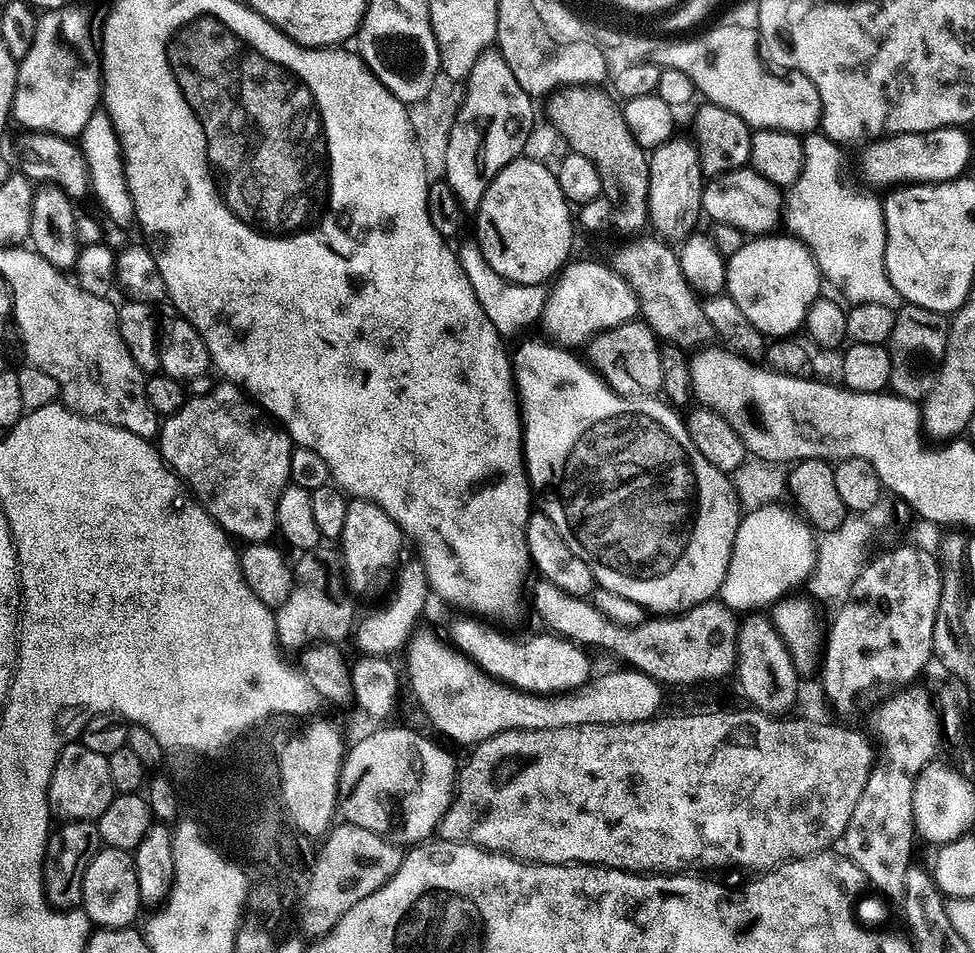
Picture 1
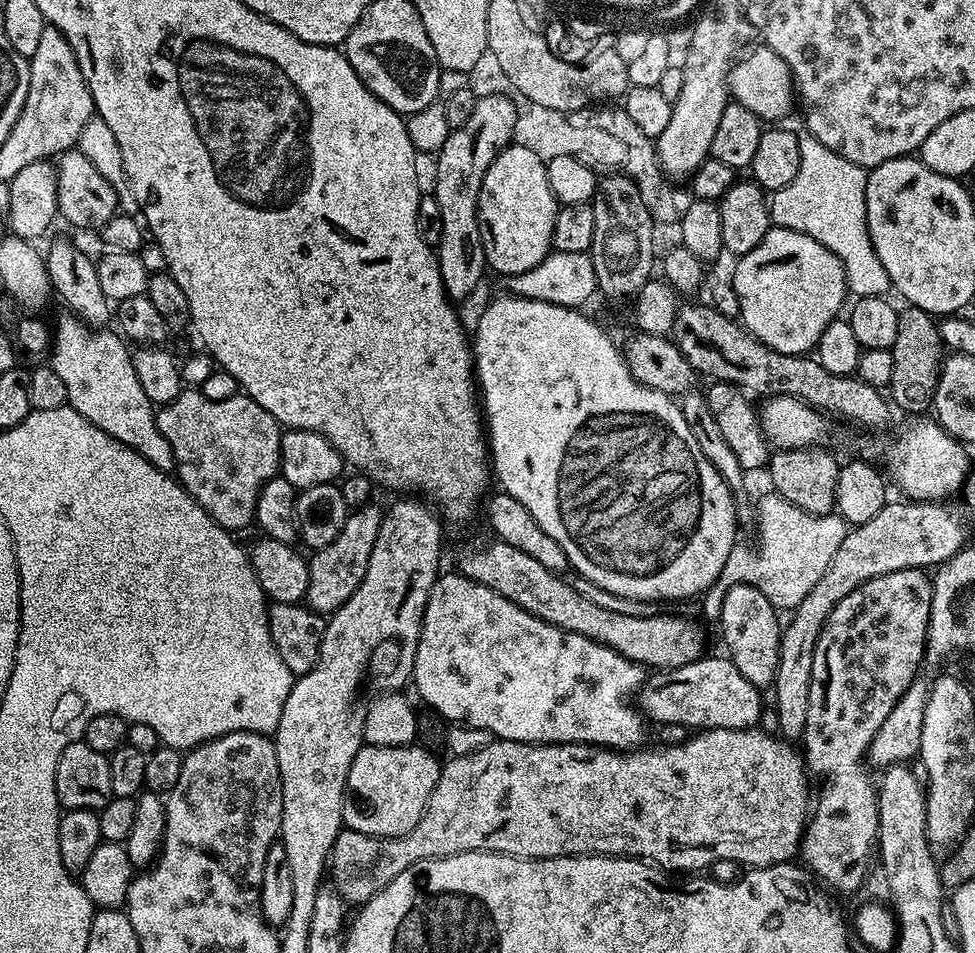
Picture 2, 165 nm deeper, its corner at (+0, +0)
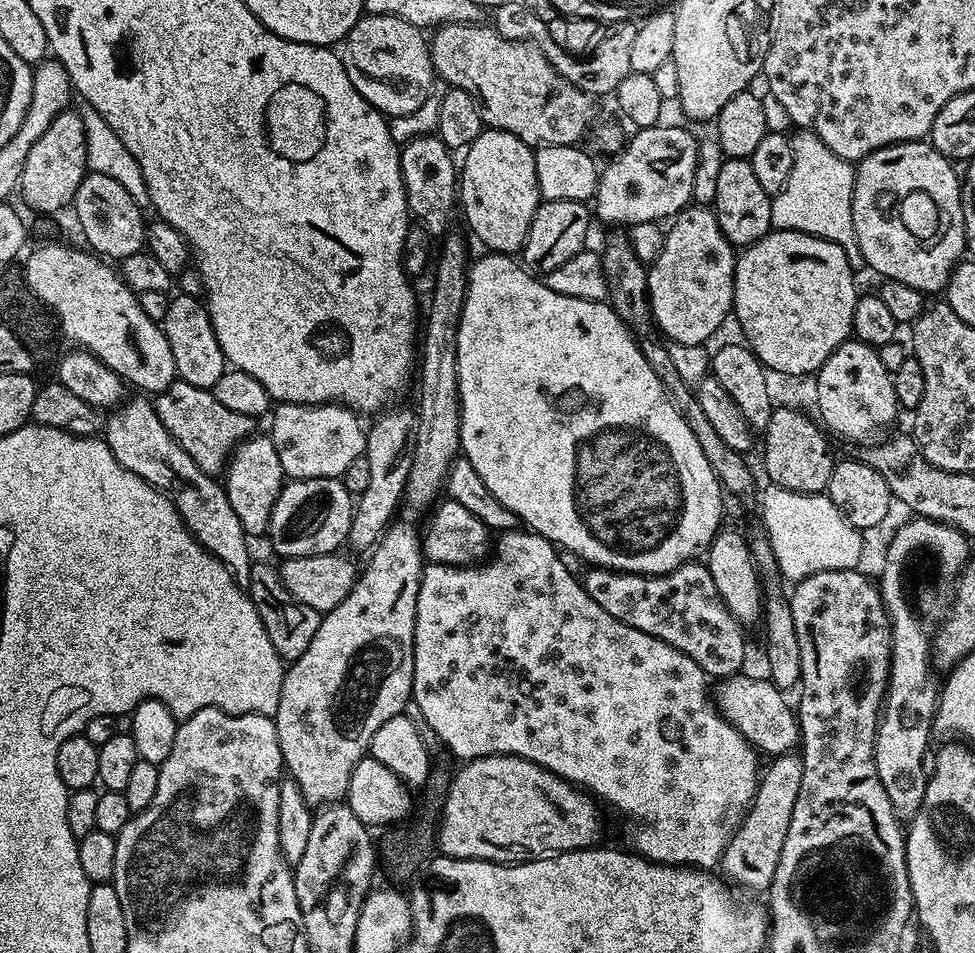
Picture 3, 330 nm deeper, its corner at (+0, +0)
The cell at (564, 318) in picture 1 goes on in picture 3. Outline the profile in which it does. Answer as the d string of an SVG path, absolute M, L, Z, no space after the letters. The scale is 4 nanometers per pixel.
M711 207L681 208L667 225L664 244L656 260L648 268L648 303L655 327L660 327L669 336L667 339L673 345L685 344L688 348L696 348L699 344L706 343L723 326L727 316L729 319L734 308L732 299L737 255L737 249L727 240L726 235L722 234L722 226L718 226L716 213Z

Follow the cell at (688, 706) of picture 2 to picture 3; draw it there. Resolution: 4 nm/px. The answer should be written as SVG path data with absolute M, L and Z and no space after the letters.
M737 674L723 677L714 688L716 709L752 743L757 753L768 755L768 758L787 756L792 747L800 744L800 722L797 713L788 705L783 691L771 680L756 676Z

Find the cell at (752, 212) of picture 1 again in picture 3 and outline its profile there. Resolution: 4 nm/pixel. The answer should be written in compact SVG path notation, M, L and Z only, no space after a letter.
M664 127L633 131L633 136L631 133L619 153L609 159L612 161L603 165L594 197L597 221L600 219L612 224L608 226L664 222L675 217L681 208L689 207L698 162L698 140L684 128Z

